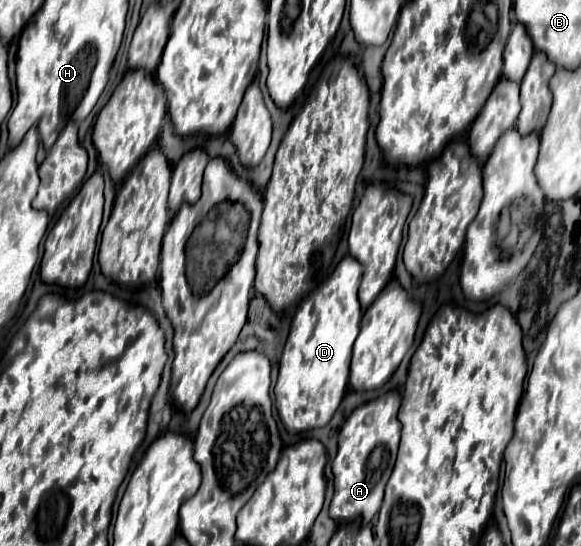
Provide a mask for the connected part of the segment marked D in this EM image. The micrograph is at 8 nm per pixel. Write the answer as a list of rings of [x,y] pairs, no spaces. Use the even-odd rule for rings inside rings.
[[[345,256],[329,280],[313,290],[295,312],[275,386],[275,406],[289,434],[323,428],[347,392],[351,350],[363,316],[357,300],[361,272],[363,266],[353,256]]]

